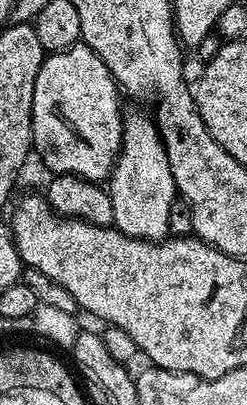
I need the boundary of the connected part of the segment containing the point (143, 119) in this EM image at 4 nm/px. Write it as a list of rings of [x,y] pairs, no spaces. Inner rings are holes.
[[[151,114],[124,115],[124,136],[120,155],[112,166],[106,190],[114,205],[112,222],[117,231],[135,239],[153,241],[159,241],[168,235],[170,205],[178,198],[178,192],[174,173],[170,173],[170,161],[166,157],[164,142],[160,140]]]

